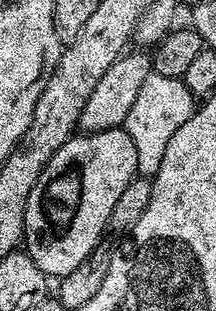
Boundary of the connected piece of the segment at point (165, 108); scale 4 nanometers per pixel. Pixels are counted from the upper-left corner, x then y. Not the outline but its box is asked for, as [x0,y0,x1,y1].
[123,72,198,178]

